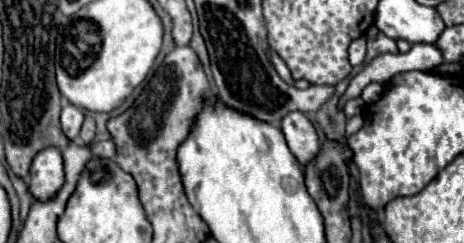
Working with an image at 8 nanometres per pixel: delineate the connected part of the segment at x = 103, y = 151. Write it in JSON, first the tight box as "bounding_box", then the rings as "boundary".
{"bounding_box":[91,140,115,158],"boundary":[[[107,140],[107,142],[93,142],[91,150],[99,158],[115,158],[115,144],[111,144],[111,140]]]}

